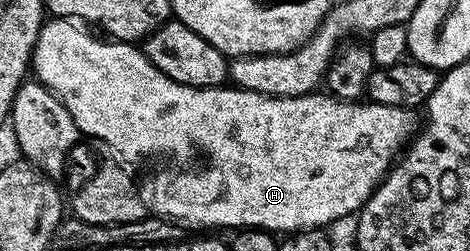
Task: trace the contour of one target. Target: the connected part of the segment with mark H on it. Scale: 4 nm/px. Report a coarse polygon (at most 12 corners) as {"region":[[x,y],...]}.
{"region":[[46,22],[30,68],[158,216],[292,231],[358,214],[415,109],[169,79]]}

